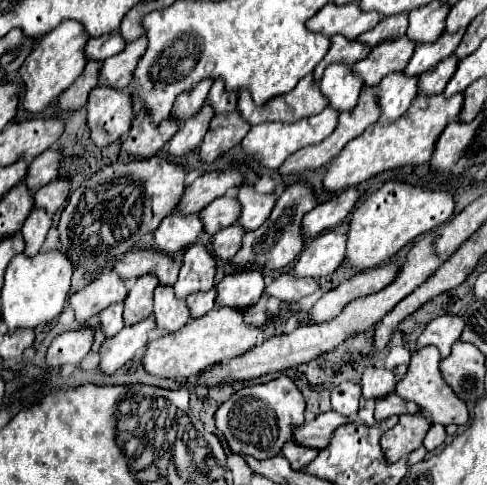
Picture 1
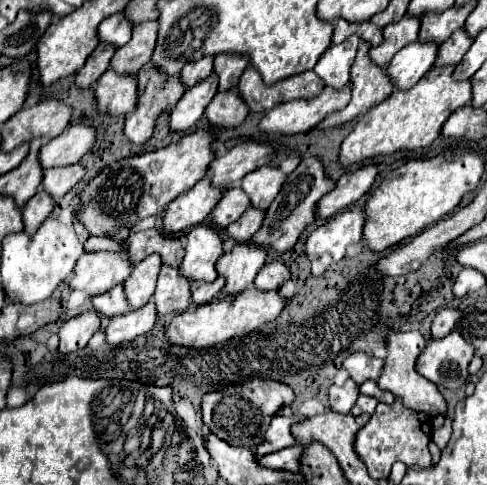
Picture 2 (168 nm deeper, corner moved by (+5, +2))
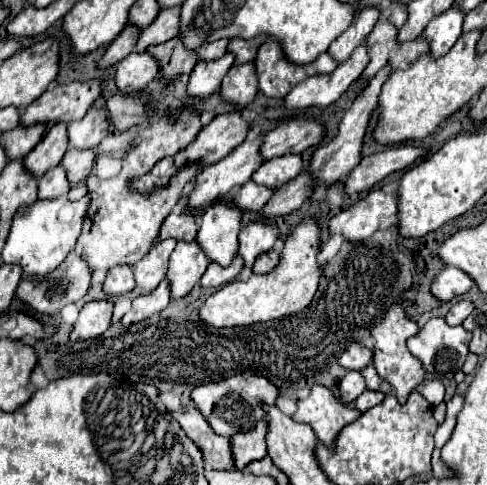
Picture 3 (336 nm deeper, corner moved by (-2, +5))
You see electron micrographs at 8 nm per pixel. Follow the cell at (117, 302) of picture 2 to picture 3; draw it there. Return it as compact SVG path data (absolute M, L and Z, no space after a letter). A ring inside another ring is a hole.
M121 265L119 269L113 269L107 273L107 279L103 283L103 291L107 295L125 295L135 289L135 279L133 279L133 269L129 265Z

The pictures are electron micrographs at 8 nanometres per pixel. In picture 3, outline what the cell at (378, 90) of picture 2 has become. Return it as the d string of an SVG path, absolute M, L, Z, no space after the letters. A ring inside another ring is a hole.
M383 19L377 21L375 29L369 33L369 37L365 41L371 61L365 67L363 75L359 77L361 81L373 79L385 65L389 65L393 71L397 71L403 61L405 61L405 65L411 65L413 61L417 61L421 55L427 53L427 41L423 41L421 37L417 37L415 41L397 45L395 35L397 35L397 29L393 25L387 25L387 21L383 21Z

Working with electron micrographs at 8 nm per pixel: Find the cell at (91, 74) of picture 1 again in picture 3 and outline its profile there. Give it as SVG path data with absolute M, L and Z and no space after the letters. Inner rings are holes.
M125 25L125 29L117 35L117 39L107 47L107 51L99 59L97 67L99 69L107 69L107 67L119 63L121 59L125 59L129 53L133 53L133 47L135 47L137 37L139 37L139 29L133 27L133 25Z

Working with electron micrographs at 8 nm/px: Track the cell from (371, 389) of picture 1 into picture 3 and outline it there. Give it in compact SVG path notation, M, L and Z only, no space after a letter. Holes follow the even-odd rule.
M355 343L355 345L349 345L343 353L343 357L339 359L339 365L345 367L345 369L355 369L355 371L363 371L367 365L371 365L373 361L373 351Z

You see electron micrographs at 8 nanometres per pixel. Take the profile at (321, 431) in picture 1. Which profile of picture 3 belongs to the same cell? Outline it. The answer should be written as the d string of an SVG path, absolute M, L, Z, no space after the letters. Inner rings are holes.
M259 421L259 425L251 433L239 433L239 437L231 439L231 447L235 453L235 469L245 469L251 461L267 455L267 421Z

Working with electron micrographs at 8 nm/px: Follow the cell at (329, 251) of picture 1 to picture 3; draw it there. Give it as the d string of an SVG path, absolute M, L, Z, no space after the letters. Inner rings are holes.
M373 189L349 209L337 213L329 221L329 233L341 235L349 243L363 241L377 231L383 217L393 213L397 213L397 195Z

